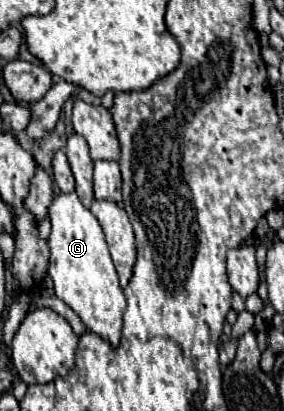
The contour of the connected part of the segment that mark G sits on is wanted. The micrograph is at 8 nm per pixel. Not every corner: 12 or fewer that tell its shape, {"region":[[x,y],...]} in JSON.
{"region":[[74,191],[48,209],[48,275],[118,347],[126,299],[98,219]]}

